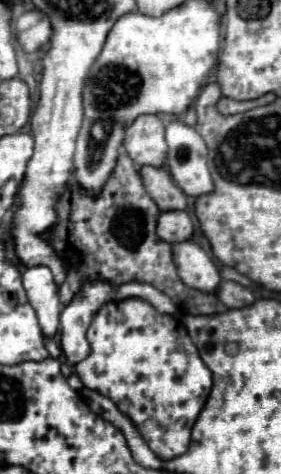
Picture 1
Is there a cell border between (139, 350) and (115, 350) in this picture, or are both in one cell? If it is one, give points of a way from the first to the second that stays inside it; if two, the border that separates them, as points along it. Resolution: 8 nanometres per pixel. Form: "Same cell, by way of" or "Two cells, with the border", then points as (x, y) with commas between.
Same cell, by way of (127, 346)

